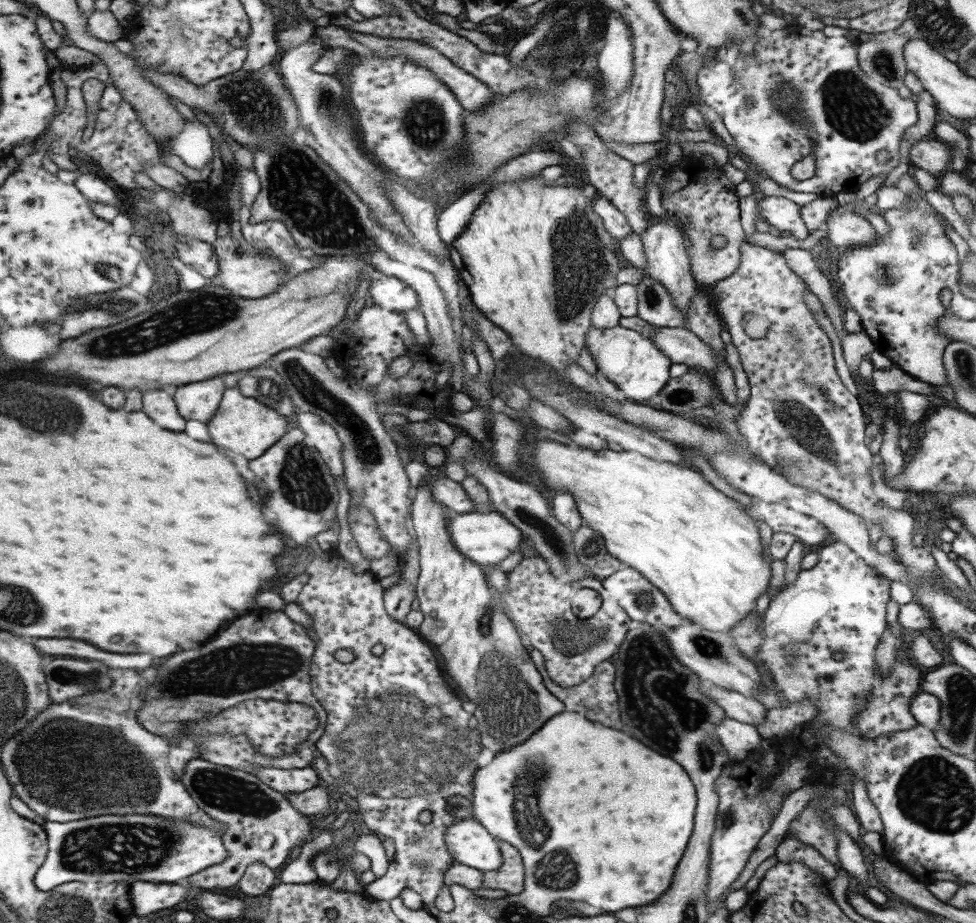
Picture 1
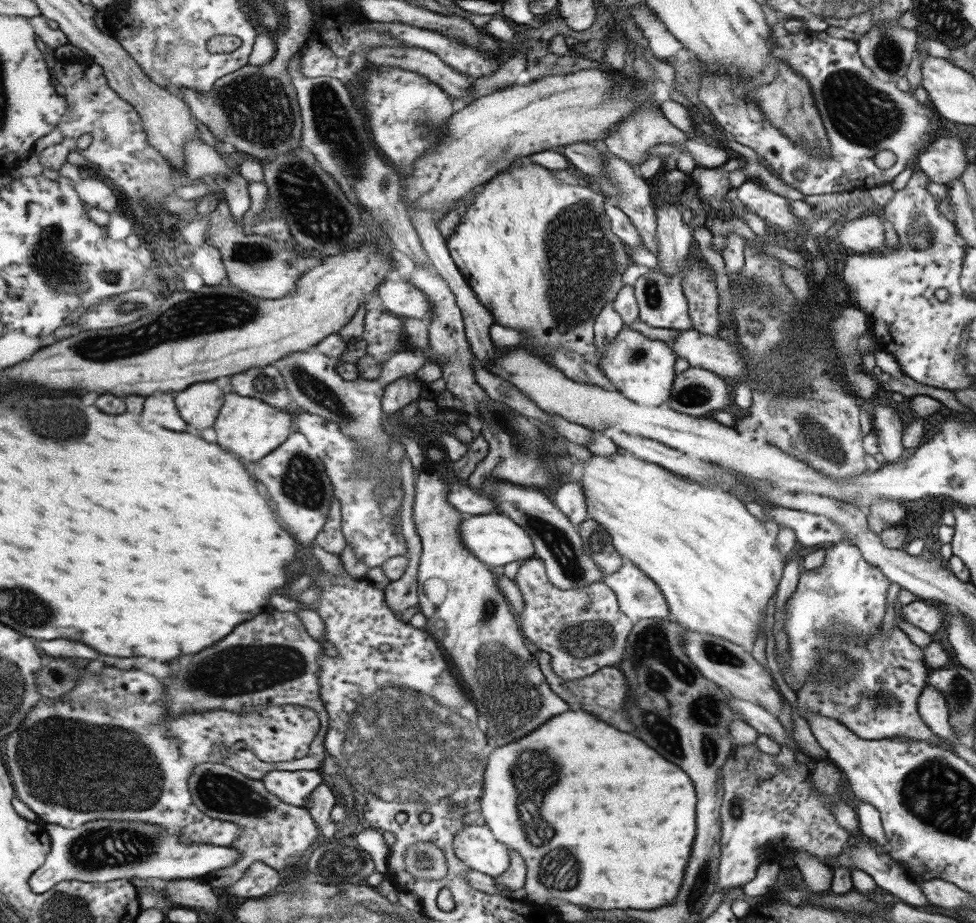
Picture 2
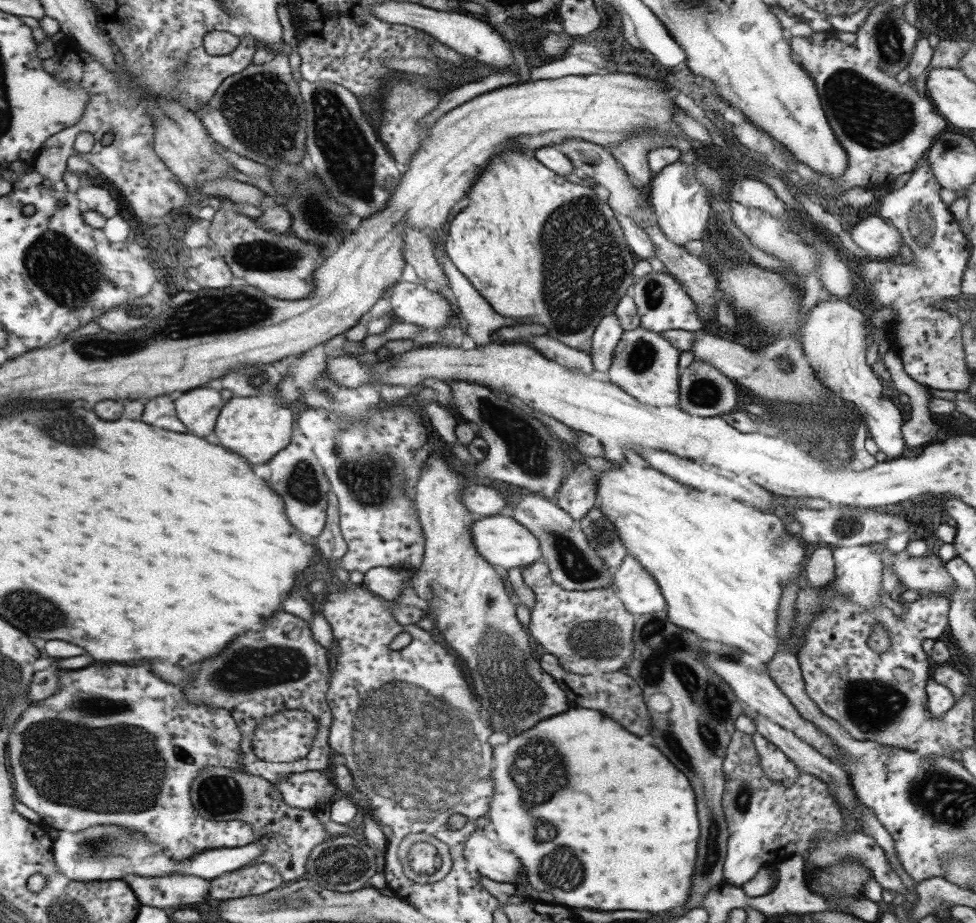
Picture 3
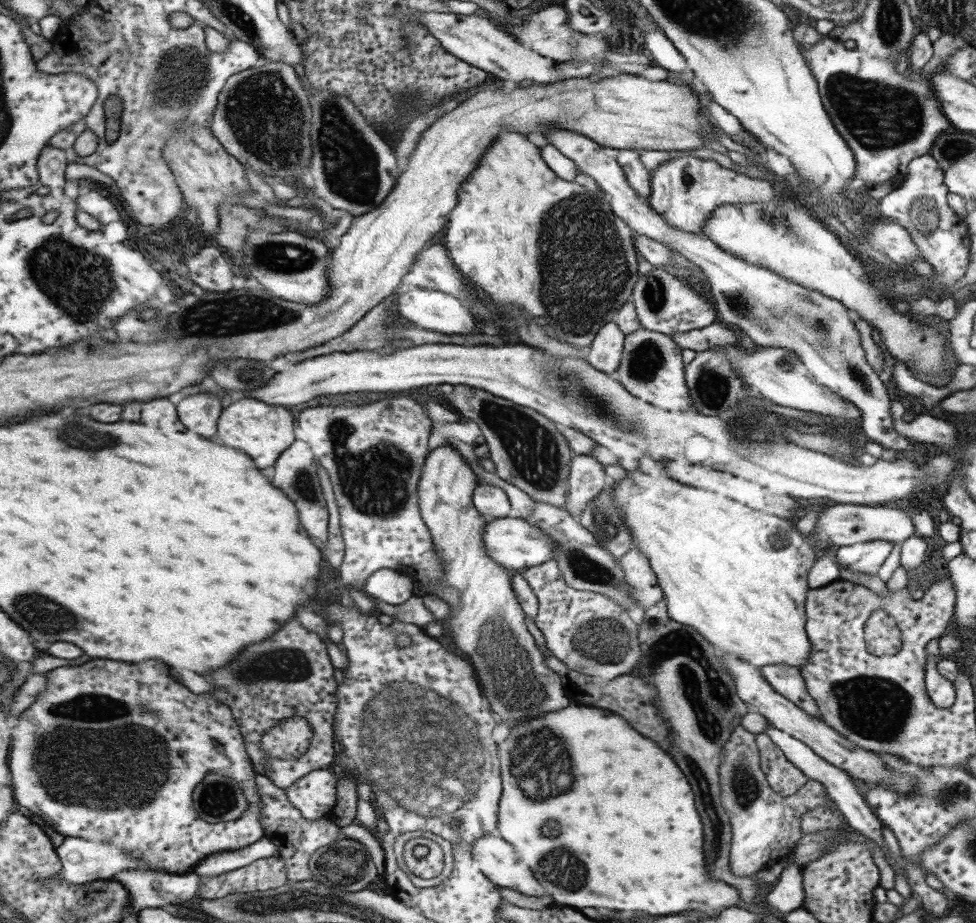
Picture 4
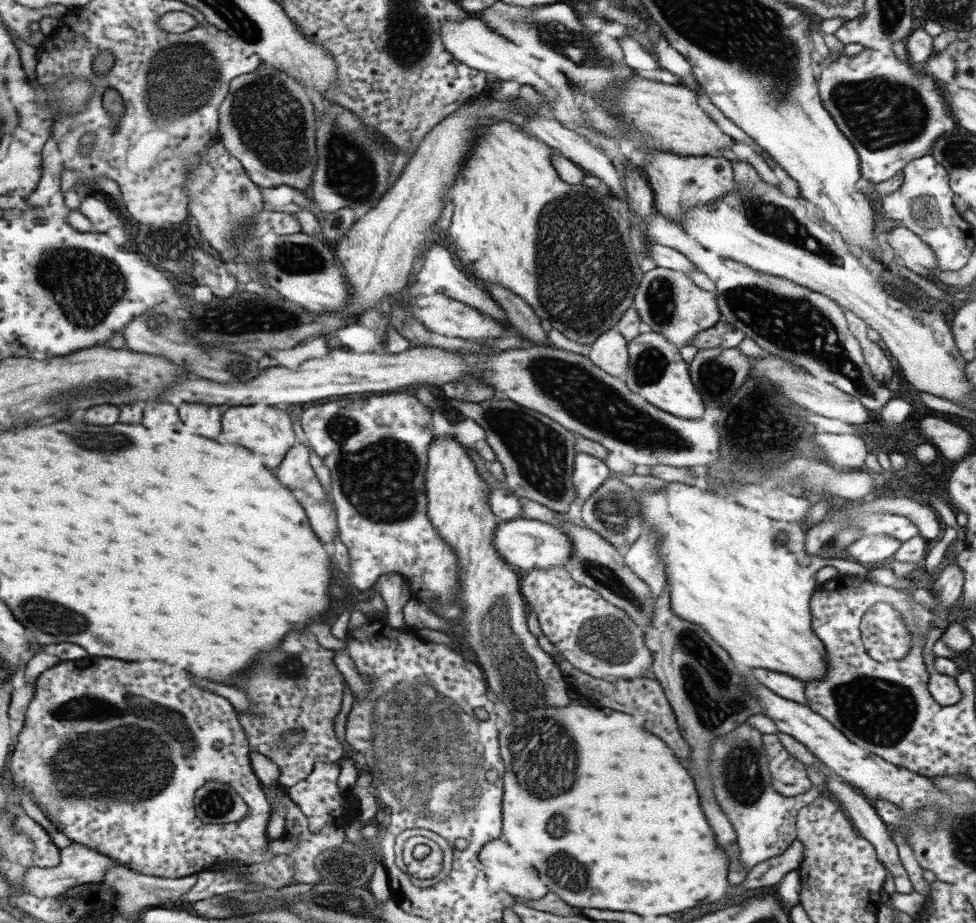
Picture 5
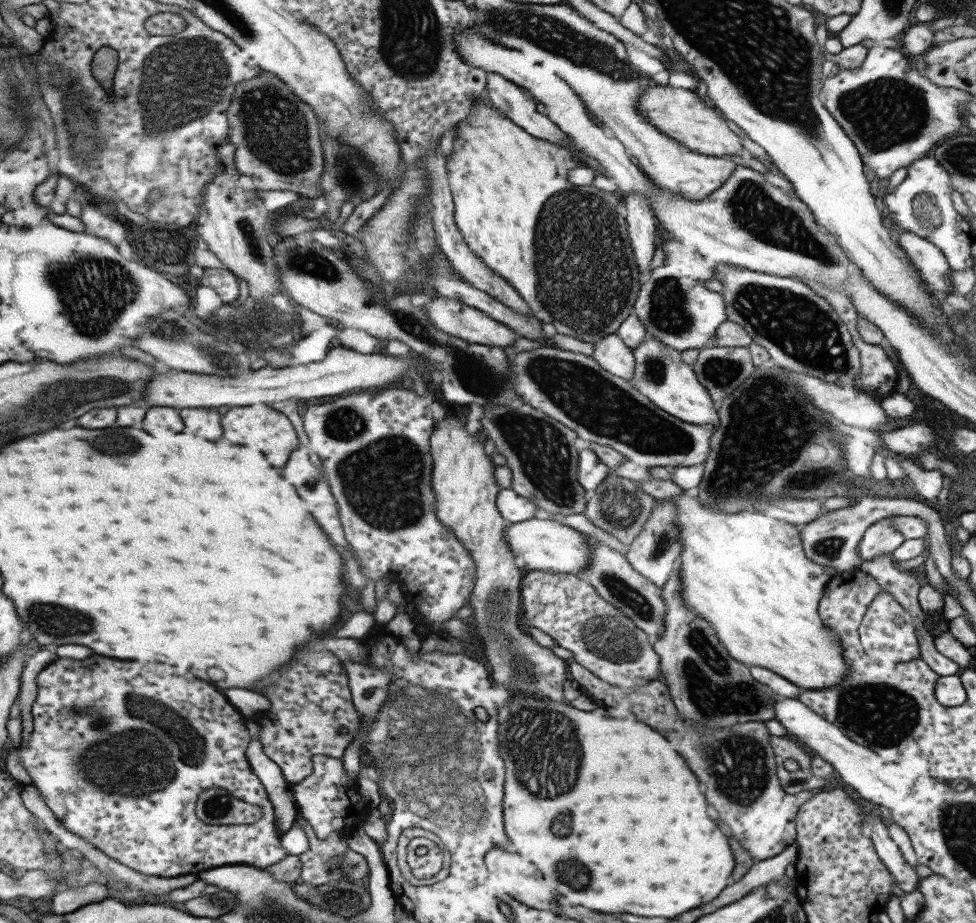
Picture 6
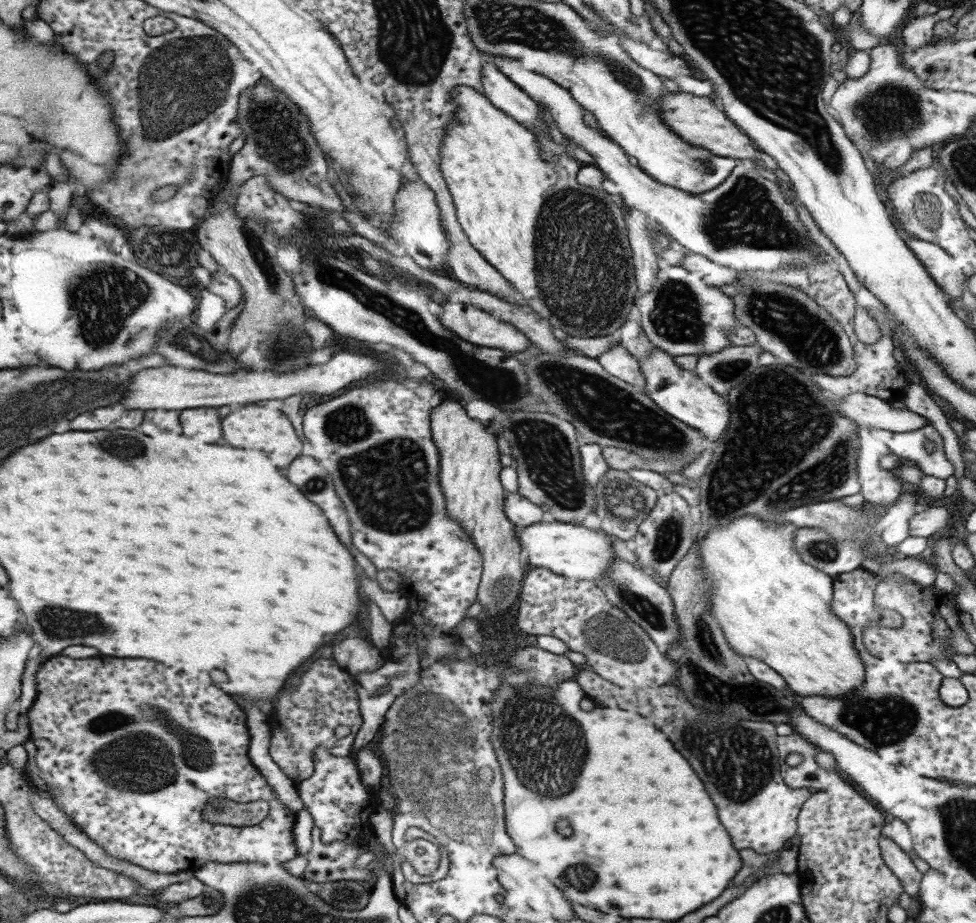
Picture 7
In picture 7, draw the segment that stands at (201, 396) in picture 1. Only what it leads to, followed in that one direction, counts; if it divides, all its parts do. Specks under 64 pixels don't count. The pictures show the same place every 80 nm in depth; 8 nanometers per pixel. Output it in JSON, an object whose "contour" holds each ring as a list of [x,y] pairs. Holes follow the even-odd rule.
{"contour":[[[195,408],[195,410],[183,410],[179,414],[179,424],[183,430],[189,430],[187,436],[199,434],[203,442],[211,444],[221,438],[221,426],[219,416],[213,408]]]}

